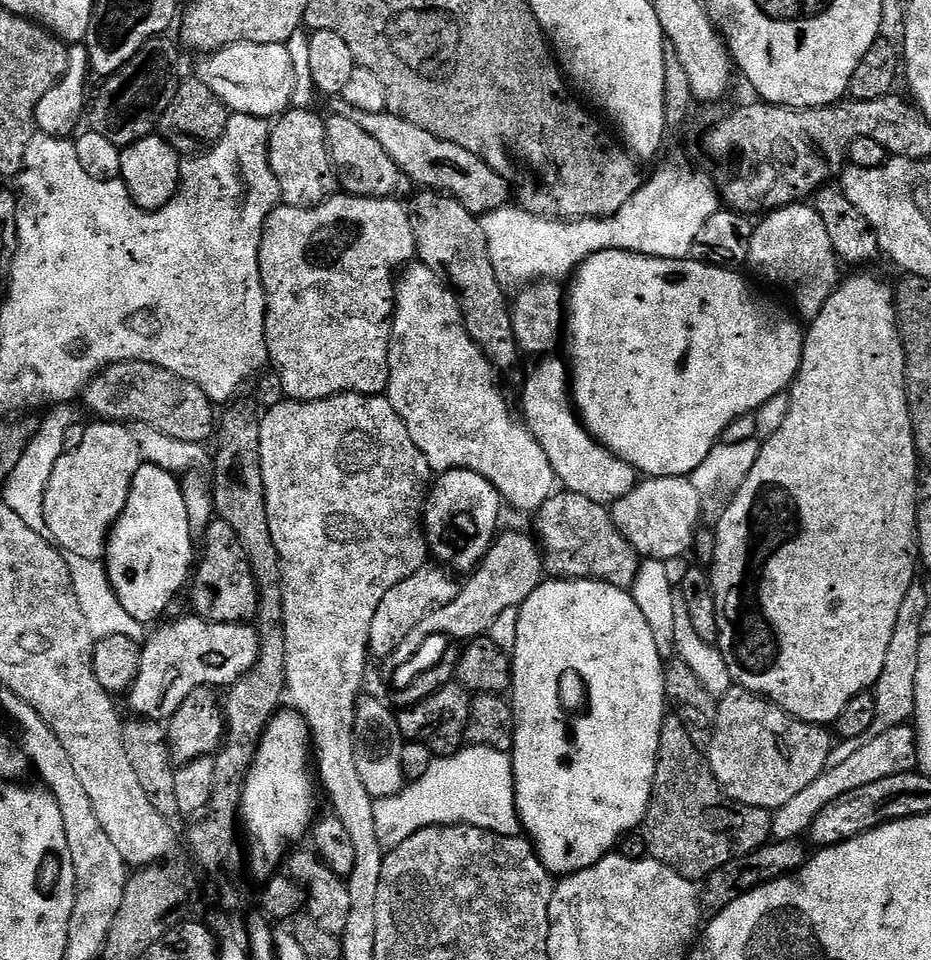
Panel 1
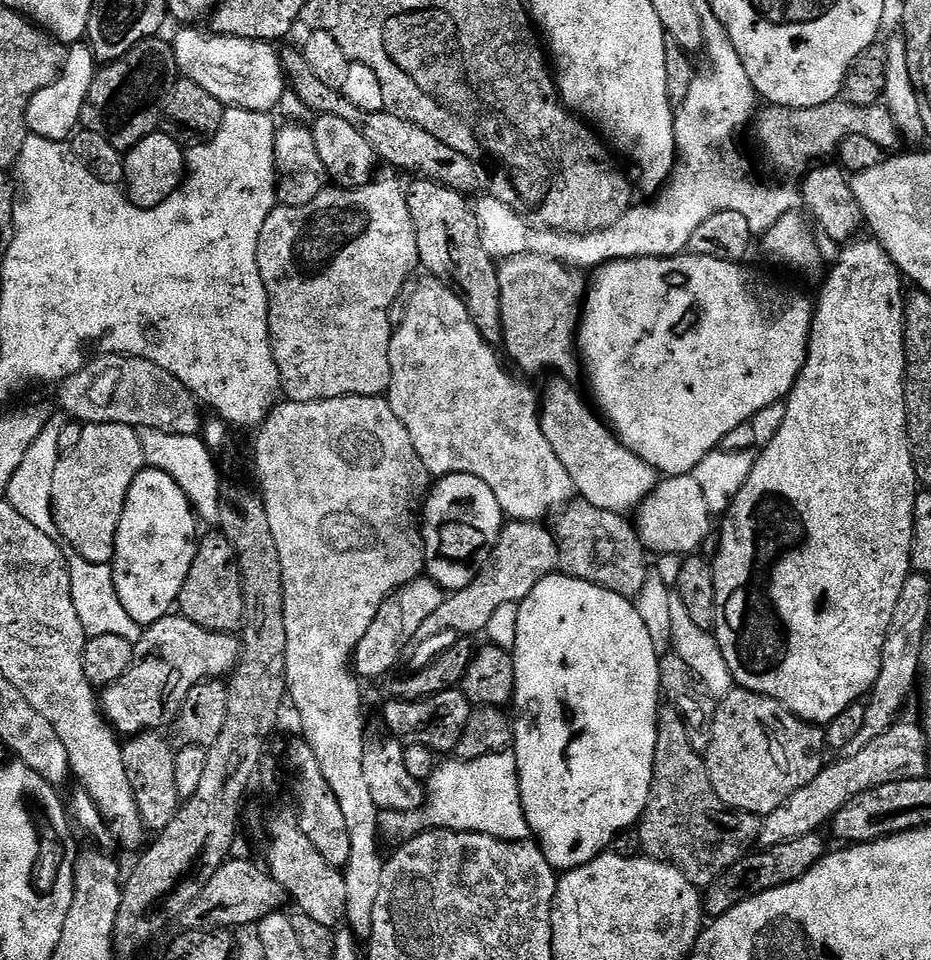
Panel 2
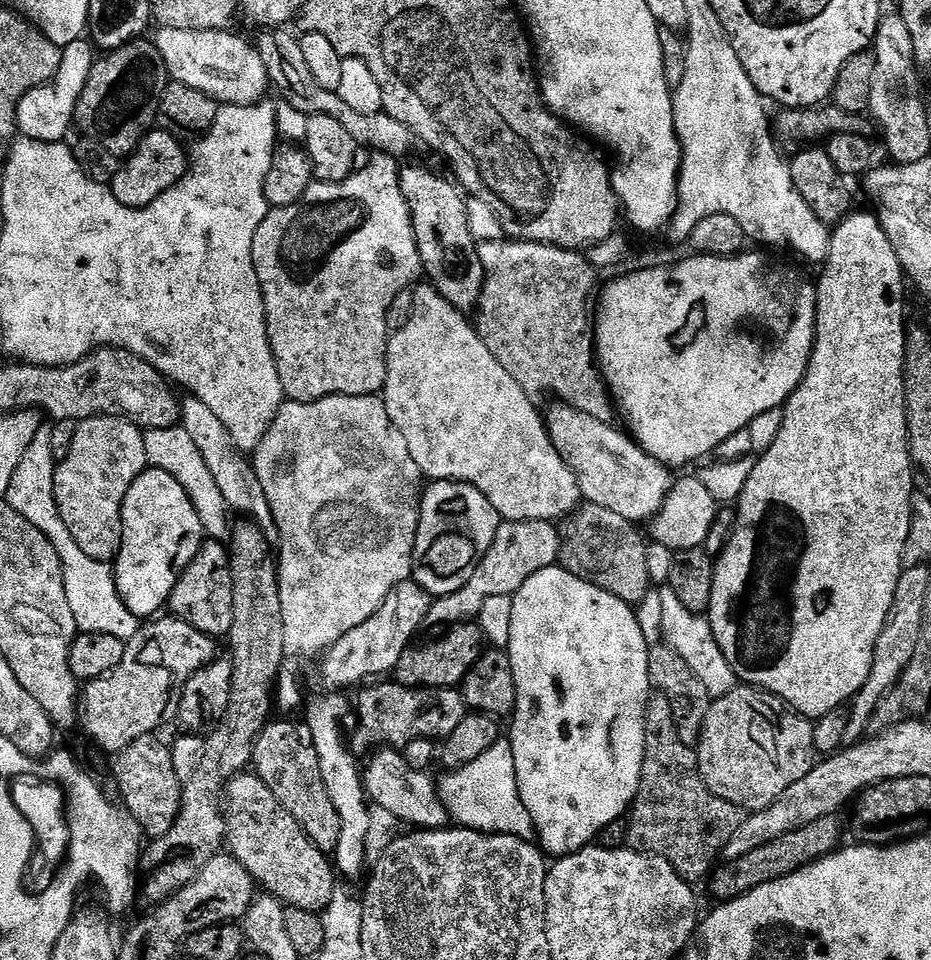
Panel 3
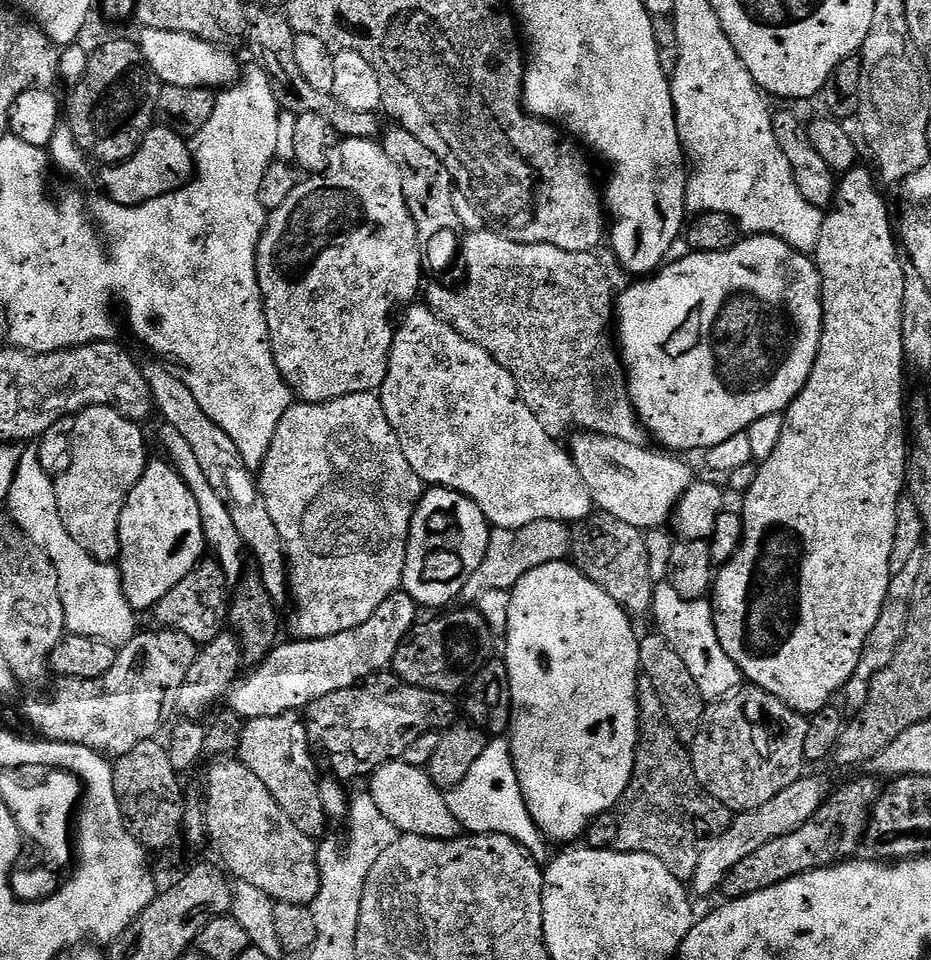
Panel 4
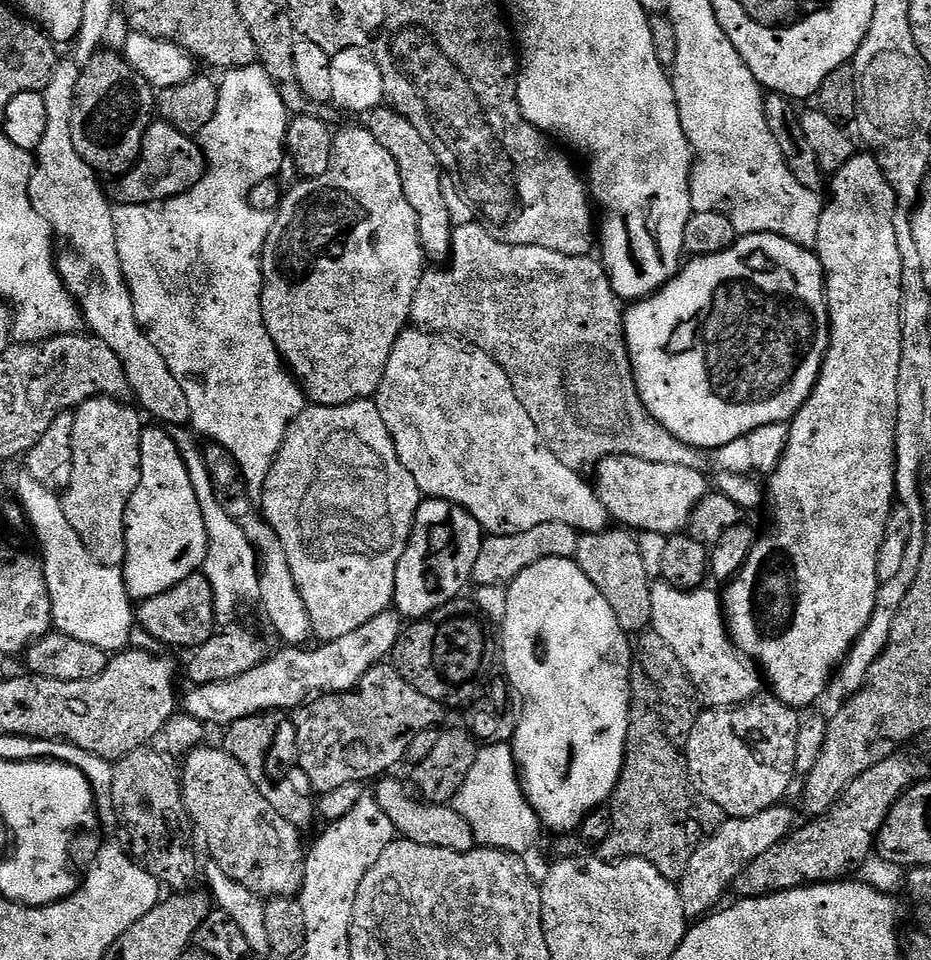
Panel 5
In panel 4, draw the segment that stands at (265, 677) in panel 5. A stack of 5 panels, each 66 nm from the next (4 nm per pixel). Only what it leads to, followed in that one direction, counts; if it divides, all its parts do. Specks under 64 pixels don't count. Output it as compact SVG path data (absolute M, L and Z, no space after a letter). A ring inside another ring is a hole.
M397 590L393 596L386 598L386 602L382 602L382 606L378 606L378 610L374 610L374 614L370 614L370 618L366 618L366 622L362 622L362 626L354 630L321 640L296 638L293 644L277 643L263 663L249 671L252 673L248 677L245 675L233 684L226 704L241 716L241 721L247 722L280 716L283 712L300 712L326 694L352 688L391 665L398 646L402 646L408 631L418 623L416 612L418 605L407 592Z

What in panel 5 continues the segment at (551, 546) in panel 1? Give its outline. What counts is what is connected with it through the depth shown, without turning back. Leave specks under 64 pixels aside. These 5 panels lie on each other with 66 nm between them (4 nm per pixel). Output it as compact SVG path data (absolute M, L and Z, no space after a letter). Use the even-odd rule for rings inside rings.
M612 526L602 532L583 533L574 559L582 574L594 582L602 598L610 602L624 632L639 634L651 625L650 594L654 580L646 574L639 542L631 531Z

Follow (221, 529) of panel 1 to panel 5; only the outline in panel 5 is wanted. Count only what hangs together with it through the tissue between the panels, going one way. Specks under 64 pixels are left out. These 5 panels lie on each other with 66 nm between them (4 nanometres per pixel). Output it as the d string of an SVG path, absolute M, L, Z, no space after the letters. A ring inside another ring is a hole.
M202 574L178 582L178 586L166 590L166 594L139 601L134 615L135 623L144 627L146 635L153 636L158 643L169 644L172 648L195 650L208 641L218 628L218 617L214 610L214 590Z

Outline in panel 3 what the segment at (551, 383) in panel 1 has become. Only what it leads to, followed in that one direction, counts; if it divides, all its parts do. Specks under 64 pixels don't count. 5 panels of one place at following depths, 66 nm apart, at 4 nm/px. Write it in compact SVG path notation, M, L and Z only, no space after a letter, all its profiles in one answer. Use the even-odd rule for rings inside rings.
M556 402L553 405L546 412L548 437L562 462L566 462L566 466L575 474L581 497L594 506L614 510L614 514L622 514L622 518L627 520L651 521L662 502L666 502L668 491L674 483L668 465L646 454L646 450L642 450L627 431L619 432L616 426L582 414L568 404Z

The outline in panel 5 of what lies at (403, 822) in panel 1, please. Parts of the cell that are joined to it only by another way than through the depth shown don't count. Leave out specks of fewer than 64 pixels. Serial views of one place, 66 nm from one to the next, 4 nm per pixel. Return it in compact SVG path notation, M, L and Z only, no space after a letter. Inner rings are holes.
M511 743L481 747L478 758L474 758L474 767L470 774L466 774L466 782L462 782L462 790L458 790L454 807L458 814L462 814L462 818L466 818L466 822L470 822L481 845L512 852L520 857L526 870L530 870L530 878L538 882L546 878L550 859L540 845L542 825L524 796Z

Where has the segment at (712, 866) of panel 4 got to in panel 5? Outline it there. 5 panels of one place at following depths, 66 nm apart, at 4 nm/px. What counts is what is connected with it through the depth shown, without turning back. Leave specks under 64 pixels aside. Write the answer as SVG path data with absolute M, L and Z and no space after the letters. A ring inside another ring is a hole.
M784 807L767 808L762 810L762 814L754 814L750 818L725 819L715 834L696 847L683 878L678 881L684 913L689 918L709 915L721 903L719 900L723 898L724 891L727 888L729 891L735 885L738 874L742 874L742 870L750 866L754 858L758 858L758 854L766 854L770 846L774 846L793 831L792 812Z

